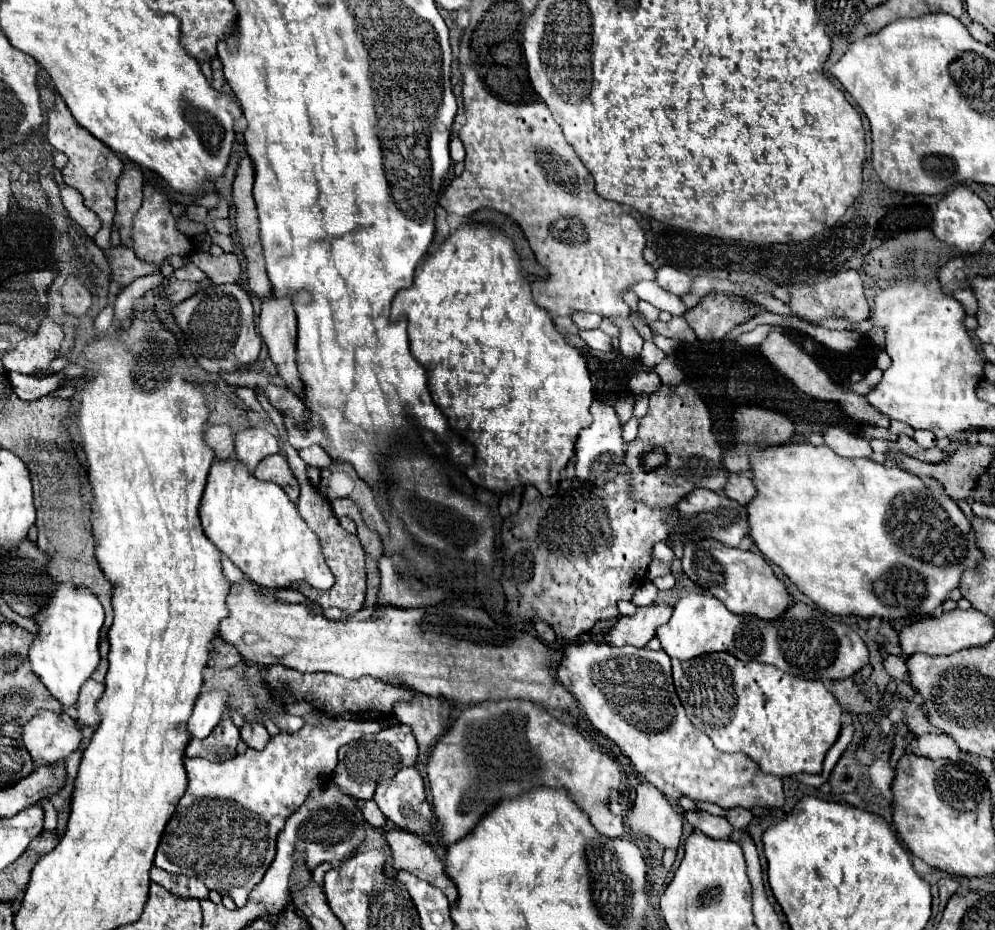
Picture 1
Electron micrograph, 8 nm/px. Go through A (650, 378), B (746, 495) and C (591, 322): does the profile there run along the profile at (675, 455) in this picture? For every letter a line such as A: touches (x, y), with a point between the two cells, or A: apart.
A: touches (655, 390)
B: touches (726, 483)
C: apart

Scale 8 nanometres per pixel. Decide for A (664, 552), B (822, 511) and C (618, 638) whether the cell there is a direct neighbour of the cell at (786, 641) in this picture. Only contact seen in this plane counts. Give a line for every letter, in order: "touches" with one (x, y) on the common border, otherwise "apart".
A: apart
B: touches (819, 608)
C: touches (665, 623)

